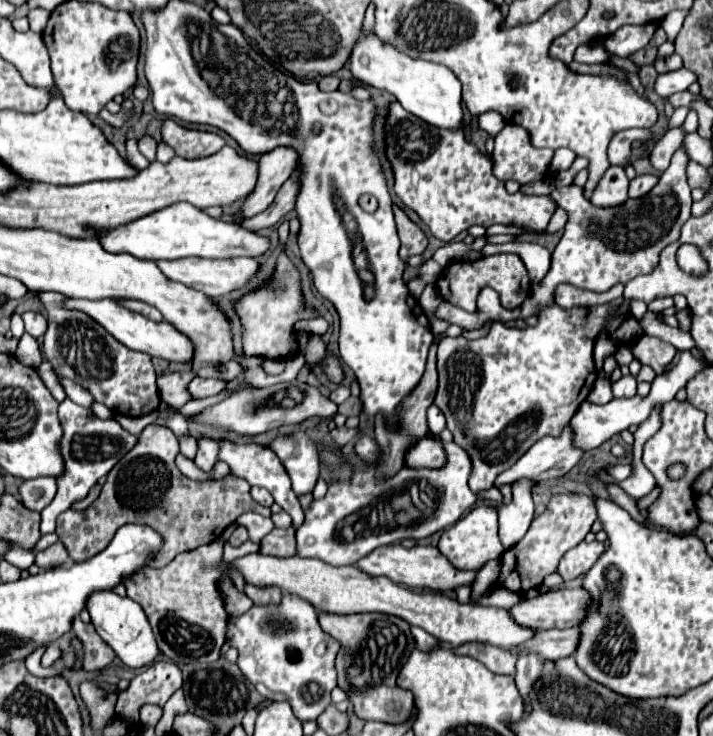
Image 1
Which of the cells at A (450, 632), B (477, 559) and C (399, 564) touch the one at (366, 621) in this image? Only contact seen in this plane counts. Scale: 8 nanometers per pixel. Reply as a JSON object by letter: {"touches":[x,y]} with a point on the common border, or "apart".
{"A":{"touches":[368,612]},"B":"apart","C":"apart"}

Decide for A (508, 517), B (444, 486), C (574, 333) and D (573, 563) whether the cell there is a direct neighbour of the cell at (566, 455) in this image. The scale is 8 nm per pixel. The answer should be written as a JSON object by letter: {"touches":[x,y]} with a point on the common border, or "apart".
{"A":{"touches":[523,478]},"B":"apart","C":{"touches":[529,448]},"D":"apart"}

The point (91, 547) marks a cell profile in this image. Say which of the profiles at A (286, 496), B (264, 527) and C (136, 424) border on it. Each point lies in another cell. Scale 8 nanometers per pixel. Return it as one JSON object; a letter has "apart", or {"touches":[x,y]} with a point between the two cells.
{"A":{"touches":[235,475]},"B":{"touches":[252,511]},"C":{"touches":[145,427]}}

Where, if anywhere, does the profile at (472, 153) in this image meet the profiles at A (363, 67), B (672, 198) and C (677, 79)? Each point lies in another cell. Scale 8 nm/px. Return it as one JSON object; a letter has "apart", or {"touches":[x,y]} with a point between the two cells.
{"A":{"touches":[423,120]},"B":{"touches":[553,200]},"C":"apart"}

